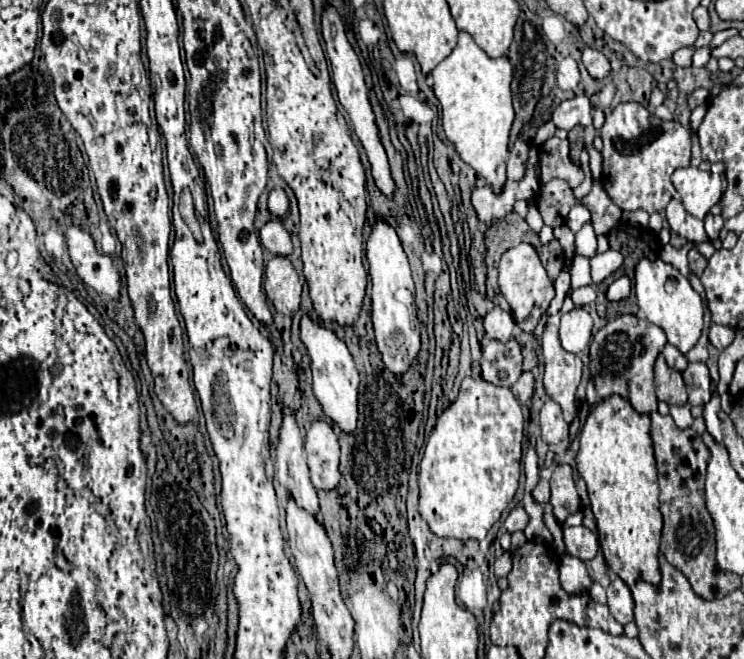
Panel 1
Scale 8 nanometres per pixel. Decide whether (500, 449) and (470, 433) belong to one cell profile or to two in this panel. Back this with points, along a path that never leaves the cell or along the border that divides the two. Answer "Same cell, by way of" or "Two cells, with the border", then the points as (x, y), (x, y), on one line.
Same cell, by way of (490, 449)

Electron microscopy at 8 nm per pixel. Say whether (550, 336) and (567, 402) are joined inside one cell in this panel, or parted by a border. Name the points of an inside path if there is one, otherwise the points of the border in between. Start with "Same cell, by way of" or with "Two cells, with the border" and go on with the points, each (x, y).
Same cell, by way of (556, 370)

